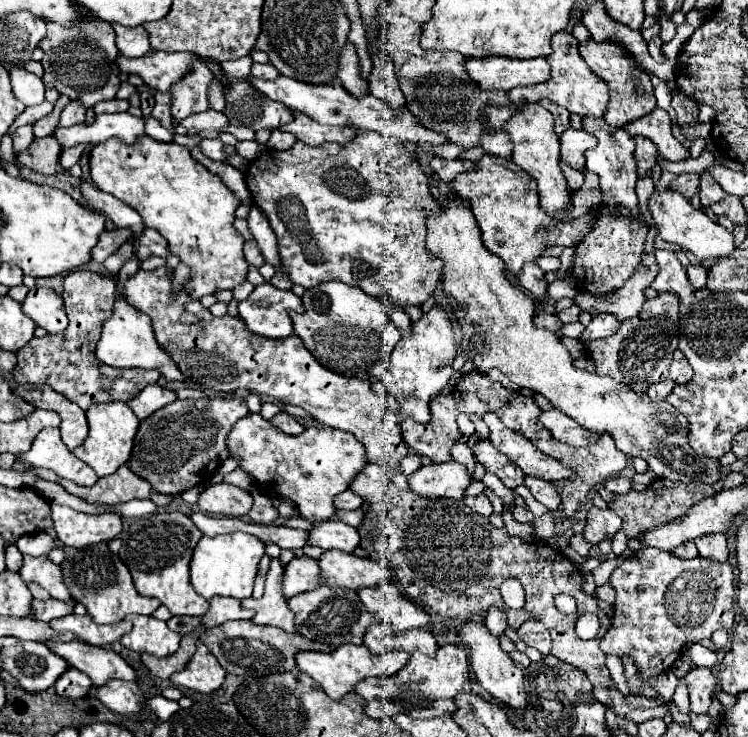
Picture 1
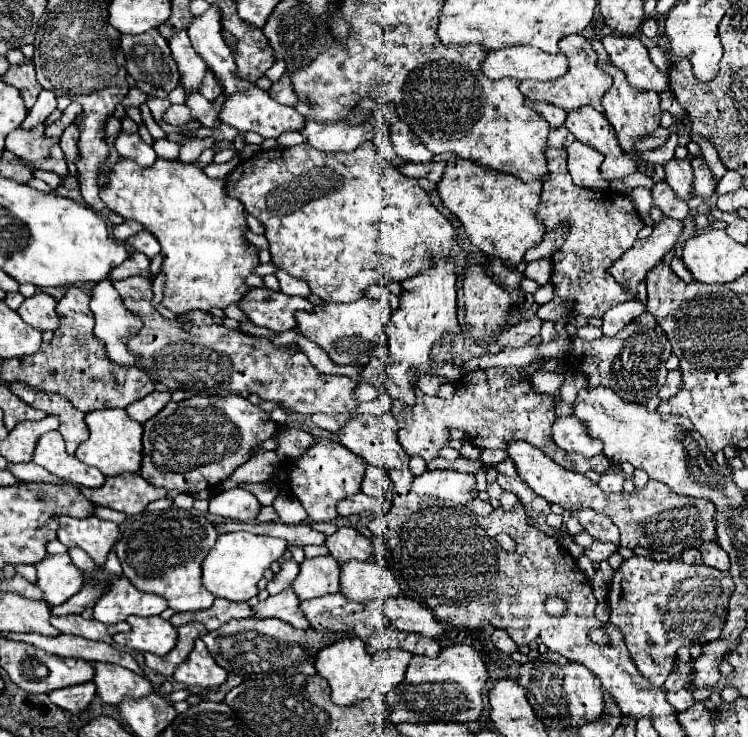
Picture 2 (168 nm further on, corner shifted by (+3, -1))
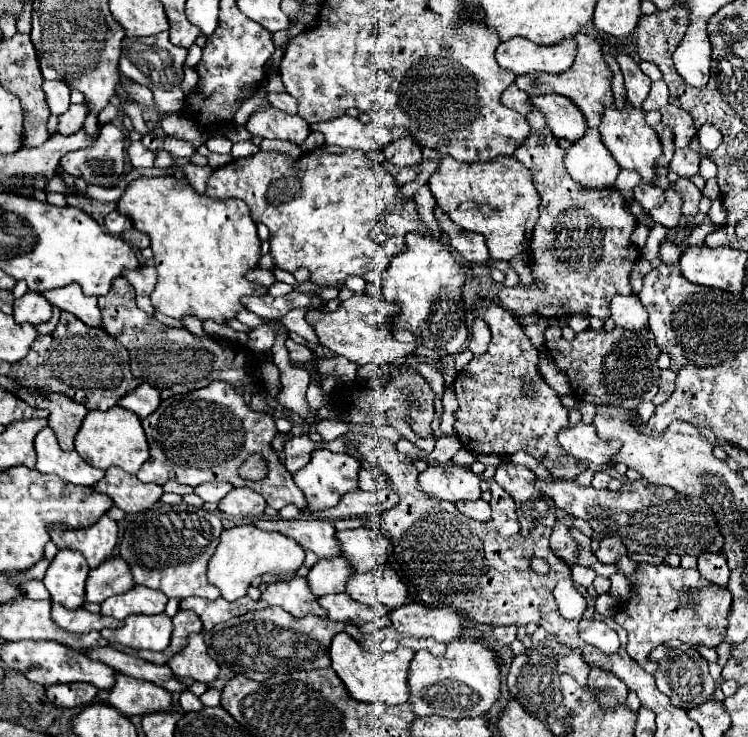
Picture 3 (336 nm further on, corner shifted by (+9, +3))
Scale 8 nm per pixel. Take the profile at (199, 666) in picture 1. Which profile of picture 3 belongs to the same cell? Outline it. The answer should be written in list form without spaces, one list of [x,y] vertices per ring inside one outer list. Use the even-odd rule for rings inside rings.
[[[189,634],[189,644],[169,660],[169,668],[177,676],[191,676],[193,680],[205,684],[211,684],[219,676],[219,666],[213,658],[209,658],[201,634]]]

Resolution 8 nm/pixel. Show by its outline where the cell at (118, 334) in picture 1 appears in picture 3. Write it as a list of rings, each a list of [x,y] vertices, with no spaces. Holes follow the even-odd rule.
[[[69,284],[57,290],[49,290],[43,296],[57,308],[75,314],[87,326],[103,328],[103,318],[101,318],[101,308],[97,304],[97,296],[85,296],[81,286]]]

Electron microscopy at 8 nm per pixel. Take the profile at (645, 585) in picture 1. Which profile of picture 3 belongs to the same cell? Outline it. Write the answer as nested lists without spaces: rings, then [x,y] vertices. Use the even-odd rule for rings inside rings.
[[[637,564],[637,570],[627,574],[627,582],[631,598],[617,610],[613,620],[627,630],[627,652],[647,674],[657,670],[657,660],[649,658],[651,652],[673,638],[691,646],[721,644],[721,632],[727,626],[727,614],[731,608],[731,592],[727,588],[709,586],[699,570],[685,570],[681,566],[671,568],[667,564]]]

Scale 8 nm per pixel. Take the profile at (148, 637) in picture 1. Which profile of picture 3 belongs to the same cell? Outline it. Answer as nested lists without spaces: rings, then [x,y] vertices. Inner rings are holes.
[[[131,614],[125,618],[125,626],[119,630],[101,630],[101,634],[111,642],[135,650],[153,650],[161,652],[169,646],[171,640],[171,618],[167,614],[145,616]]]

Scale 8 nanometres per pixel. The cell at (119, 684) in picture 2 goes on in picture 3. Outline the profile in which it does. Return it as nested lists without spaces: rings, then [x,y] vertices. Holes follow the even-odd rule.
[[[115,674],[115,686],[109,690],[109,704],[125,716],[141,716],[153,710],[171,710],[171,694],[153,682]]]

